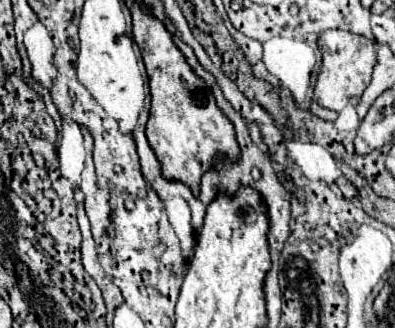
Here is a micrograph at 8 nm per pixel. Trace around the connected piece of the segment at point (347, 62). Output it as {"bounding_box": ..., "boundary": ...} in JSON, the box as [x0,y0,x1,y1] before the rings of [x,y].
{"bounding_box":[314,31,376,111],"boundary":[[[324,31],[318,39],[322,49],[322,71],[316,81],[314,99],[332,111],[342,111],[346,105],[358,105],[364,89],[372,79],[372,69],[376,65],[376,45],[362,35],[348,31]]]}

